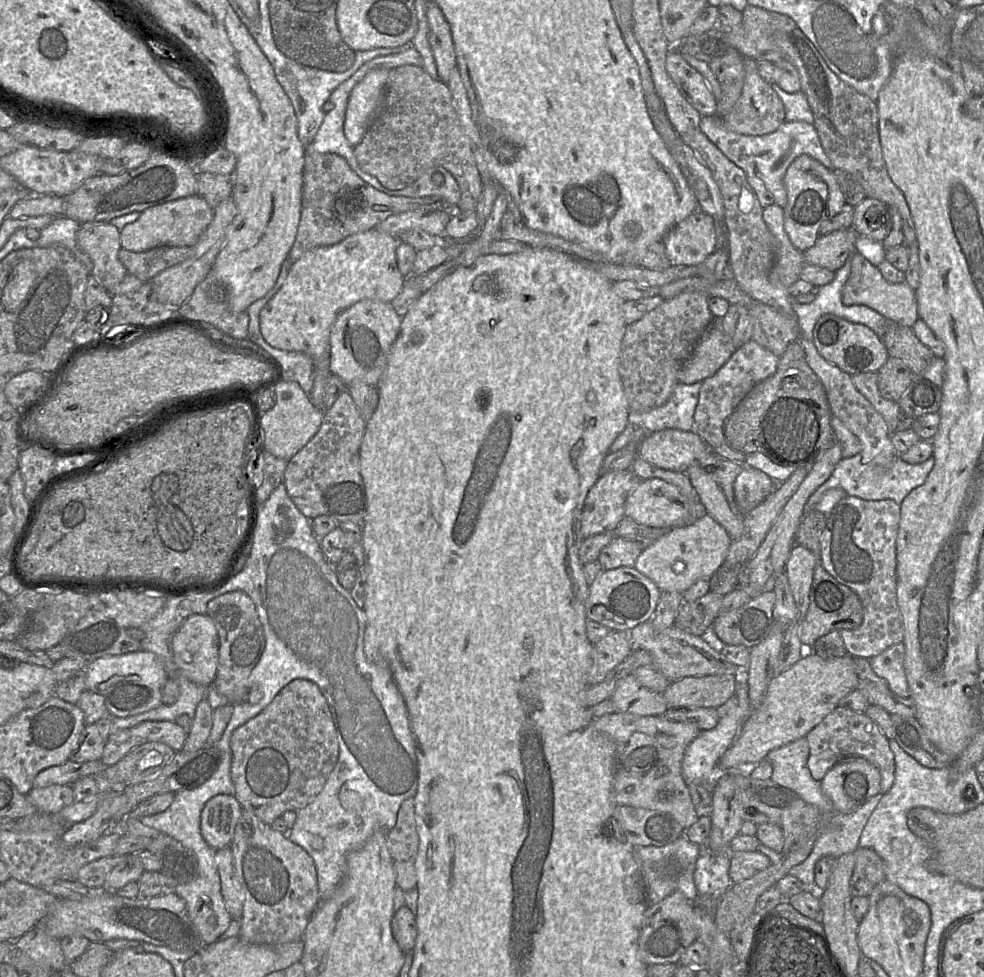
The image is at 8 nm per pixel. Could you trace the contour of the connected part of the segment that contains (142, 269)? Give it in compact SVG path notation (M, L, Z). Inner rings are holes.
M157 246L145 252L132 252L121 248L119 260L129 274L149 282L161 271L182 263L194 255L194 246Z

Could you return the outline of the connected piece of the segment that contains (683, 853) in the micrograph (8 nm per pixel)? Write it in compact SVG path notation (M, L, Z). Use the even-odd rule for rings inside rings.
M681 835L677 840L665 846L635 848L635 859L648 892L649 905L662 901L675 890L681 891L690 901L695 901L698 898L694 871L701 852L702 847L690 841L686 835Z

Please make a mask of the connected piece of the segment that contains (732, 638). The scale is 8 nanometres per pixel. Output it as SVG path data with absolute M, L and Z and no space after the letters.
M774 591L764 592L737 609L719 613L711 629L723 643L751 649L768 635L775 602Z

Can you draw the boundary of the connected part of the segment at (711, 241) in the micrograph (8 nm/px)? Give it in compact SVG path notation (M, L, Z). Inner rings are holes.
M697 209L673 226L662 242L671 265L697 266L716 250L716 219Z

